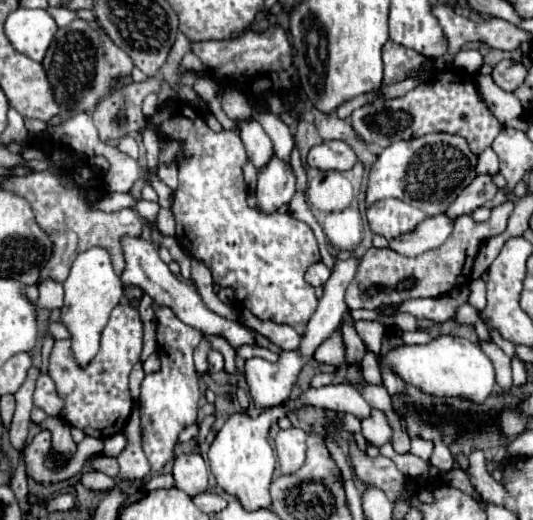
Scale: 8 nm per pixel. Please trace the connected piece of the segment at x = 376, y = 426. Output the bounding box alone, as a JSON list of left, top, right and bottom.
[360,409,394,447]

